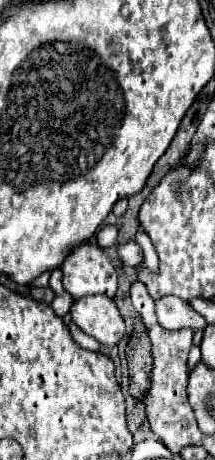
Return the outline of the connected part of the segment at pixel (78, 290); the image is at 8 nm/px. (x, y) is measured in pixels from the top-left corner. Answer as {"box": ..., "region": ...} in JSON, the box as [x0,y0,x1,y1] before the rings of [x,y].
{"box":[61,243,117,299],"region":[[[83,243],[75,247],[61,263],[61,269],[63,287],[73,299],[97,293],[115,297],[117,293],[117,269],[97,245]]]}

